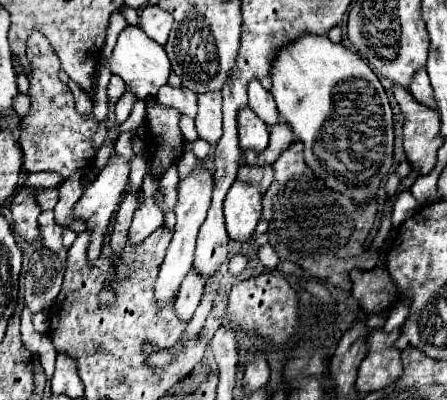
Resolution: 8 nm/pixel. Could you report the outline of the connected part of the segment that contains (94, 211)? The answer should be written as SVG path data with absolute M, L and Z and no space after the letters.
M121 132L117 142L115 142L115 156L107 162L105 170L95 178L95 182L91 182L83 196L79 198L79 202L75 204L75 216L85 220L87 222L87 230L91 230L91 244L89 244L89 260L95 260L99 250L101 250L101 244L103 244L103 238L105 238L105 232L115 216L115 212L119 210L119 204L123 200L123 194L127 190L127 184L129 184L129 162L133 160L133 132Z

